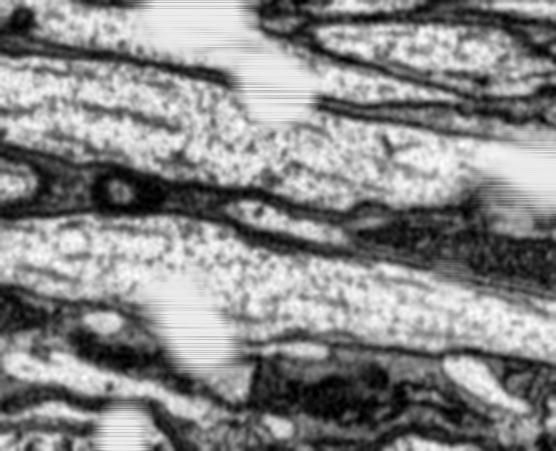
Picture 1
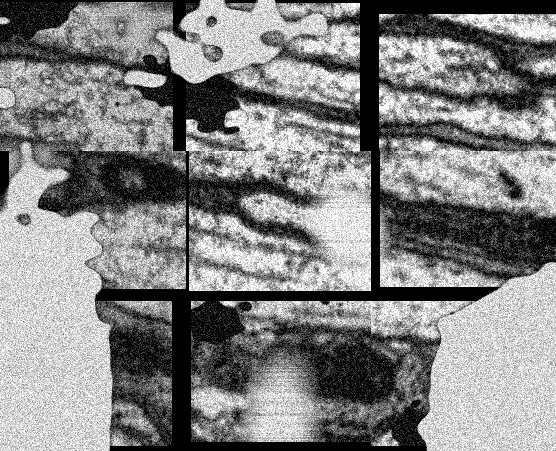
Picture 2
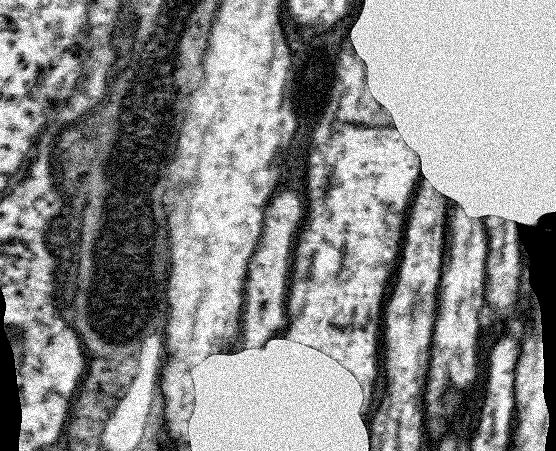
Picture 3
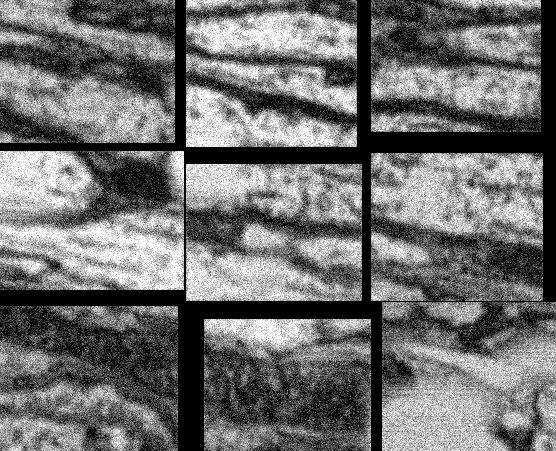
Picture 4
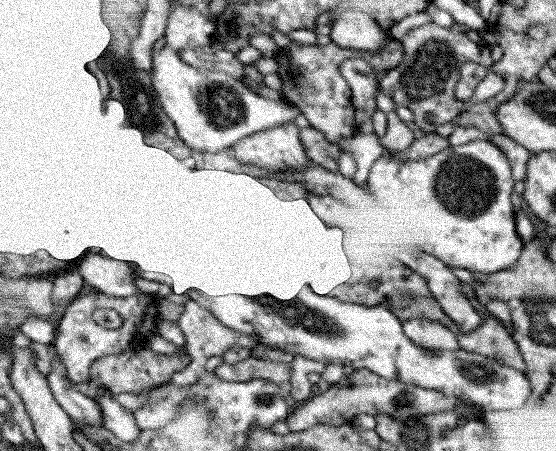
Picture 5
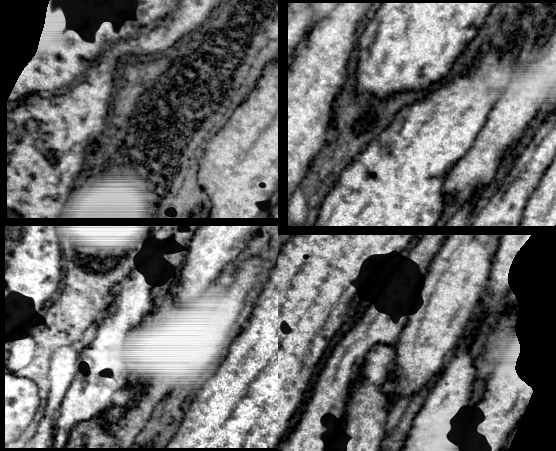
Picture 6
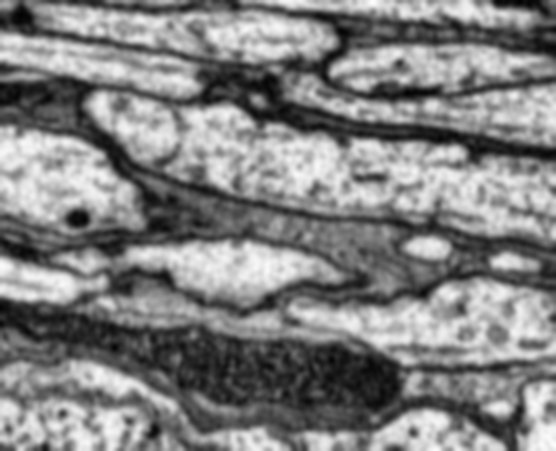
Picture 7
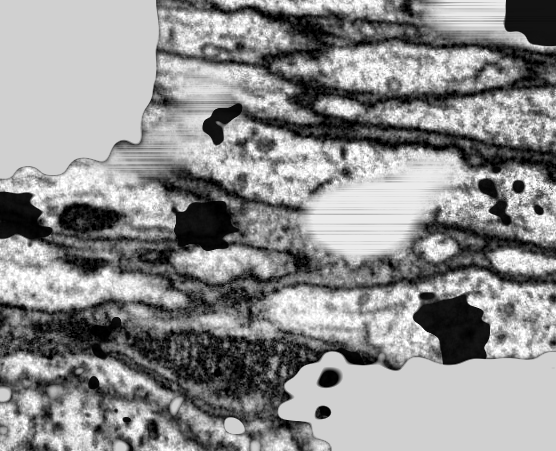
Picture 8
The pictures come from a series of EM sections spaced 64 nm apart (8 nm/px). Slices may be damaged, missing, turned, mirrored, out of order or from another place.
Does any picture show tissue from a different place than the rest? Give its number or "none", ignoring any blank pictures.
5

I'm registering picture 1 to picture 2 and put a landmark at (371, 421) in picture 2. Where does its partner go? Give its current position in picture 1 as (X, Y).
(373, 426)

